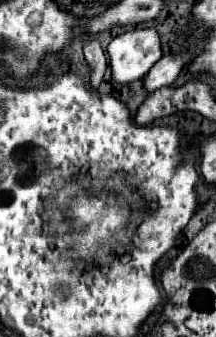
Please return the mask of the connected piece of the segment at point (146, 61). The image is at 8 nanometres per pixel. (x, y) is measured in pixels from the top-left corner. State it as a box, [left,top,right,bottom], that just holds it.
[107,27,163,85]

